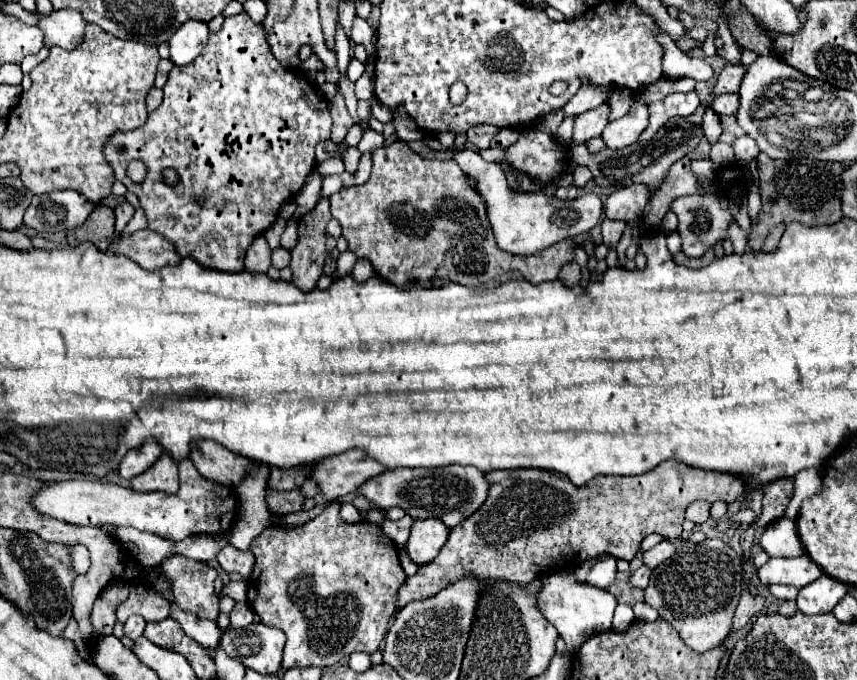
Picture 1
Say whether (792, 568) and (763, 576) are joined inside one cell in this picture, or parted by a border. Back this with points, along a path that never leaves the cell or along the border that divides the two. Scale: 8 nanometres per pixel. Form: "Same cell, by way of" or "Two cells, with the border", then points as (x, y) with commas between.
Same cell, by way of (779, 566)

